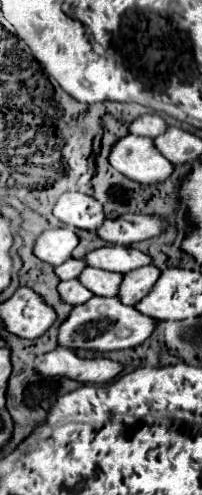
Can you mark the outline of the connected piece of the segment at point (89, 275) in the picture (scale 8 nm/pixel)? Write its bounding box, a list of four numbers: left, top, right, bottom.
[78,267,122,297]

